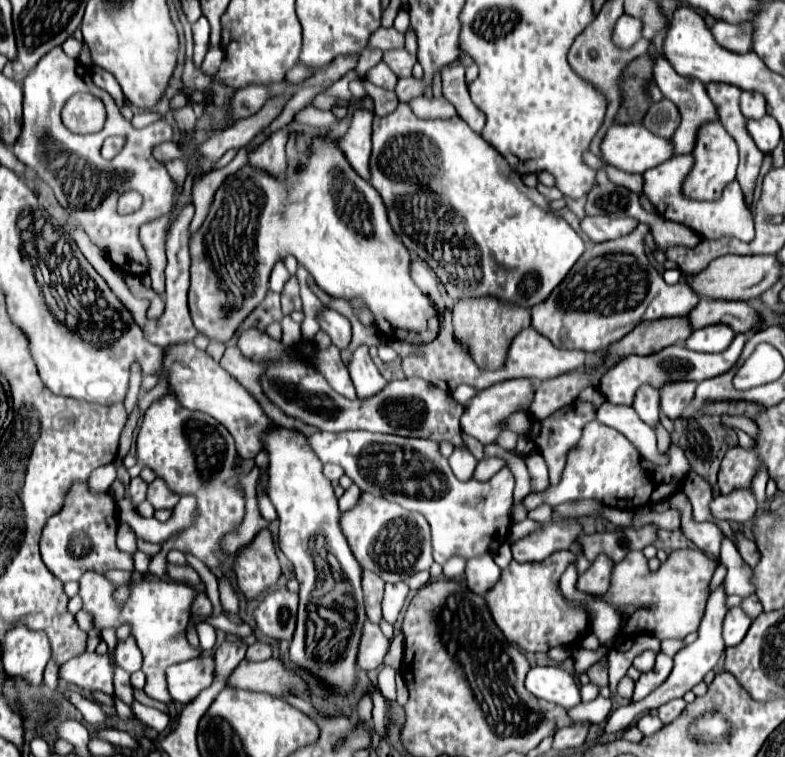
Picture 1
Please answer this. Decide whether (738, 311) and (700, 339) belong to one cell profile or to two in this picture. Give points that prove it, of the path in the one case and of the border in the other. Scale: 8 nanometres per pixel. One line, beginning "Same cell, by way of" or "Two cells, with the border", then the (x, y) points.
Two cells, with the border (694, 329), (706, 328), (711, 324), (727, 324), (727, 326), (730, 326), (737, 334)

